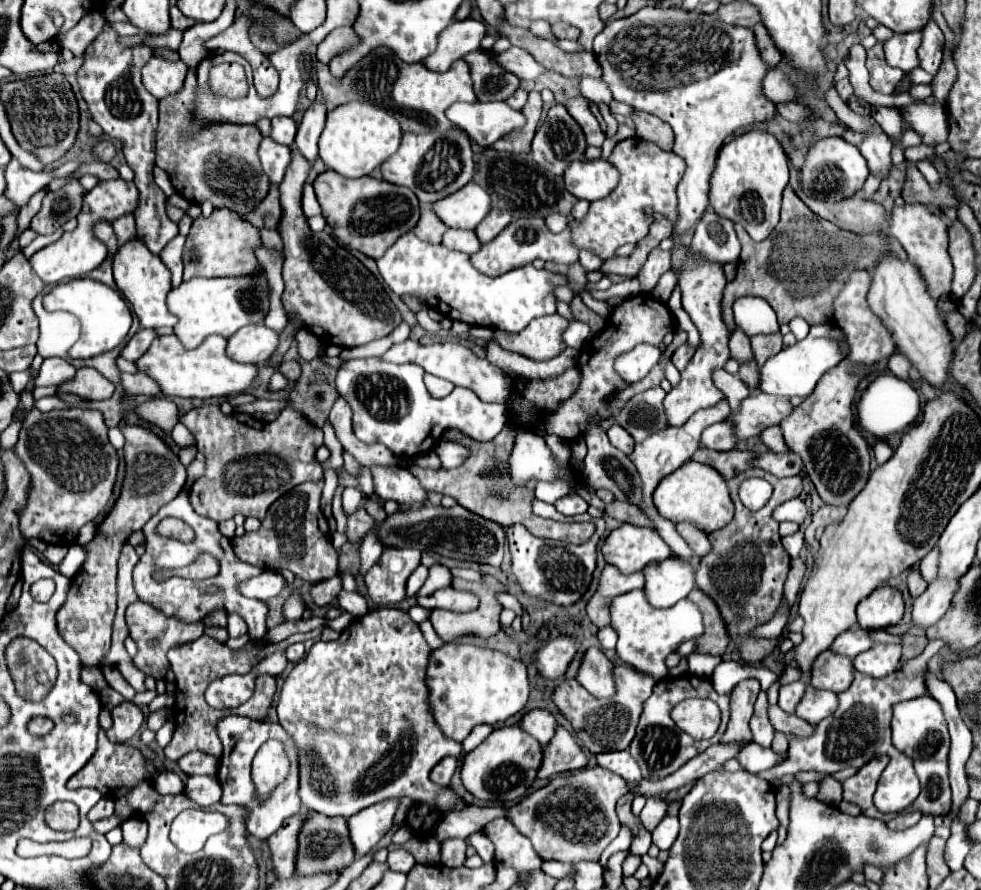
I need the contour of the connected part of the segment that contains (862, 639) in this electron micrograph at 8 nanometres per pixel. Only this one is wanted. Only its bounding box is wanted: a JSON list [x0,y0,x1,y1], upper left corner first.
[830,630,872,658]

